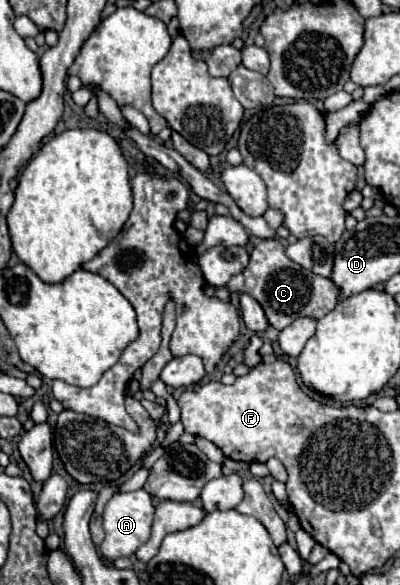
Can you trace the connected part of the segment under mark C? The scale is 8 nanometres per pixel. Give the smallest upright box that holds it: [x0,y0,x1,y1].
[226,239,338,329]

